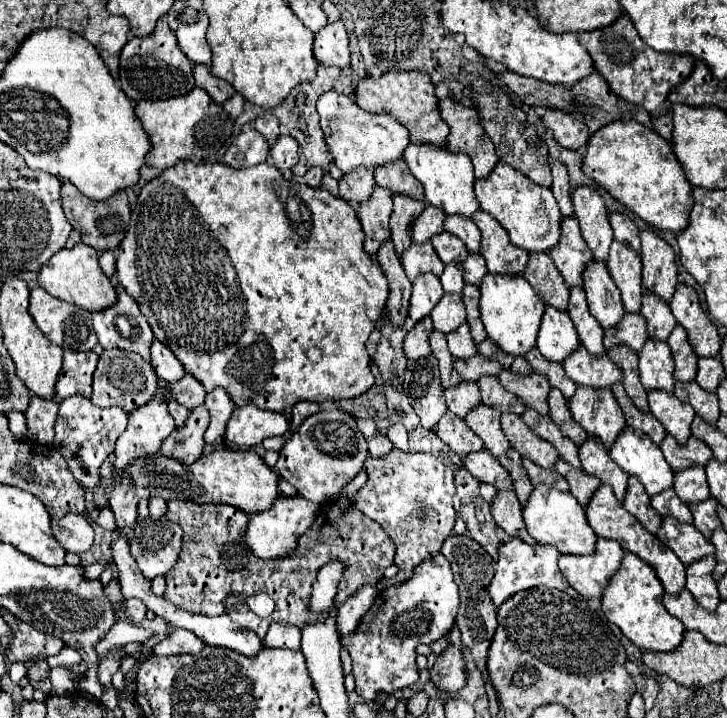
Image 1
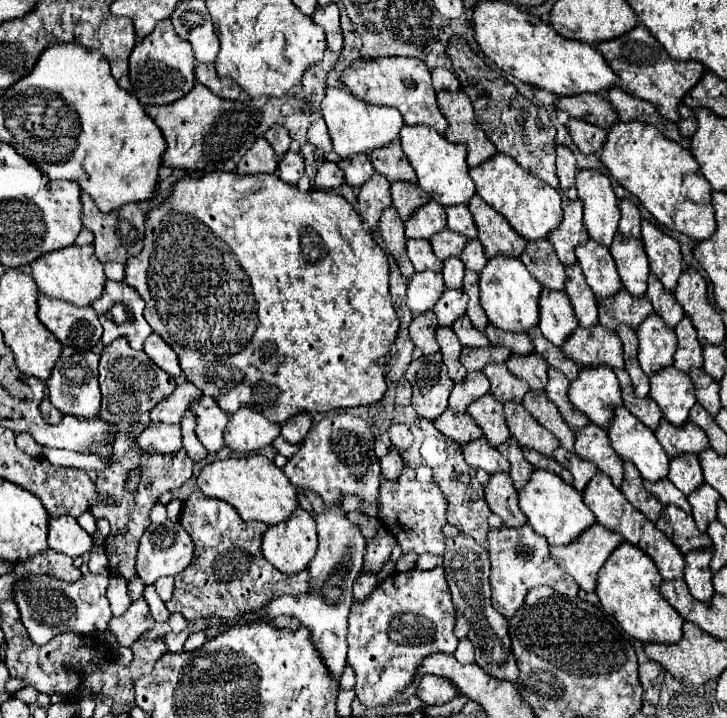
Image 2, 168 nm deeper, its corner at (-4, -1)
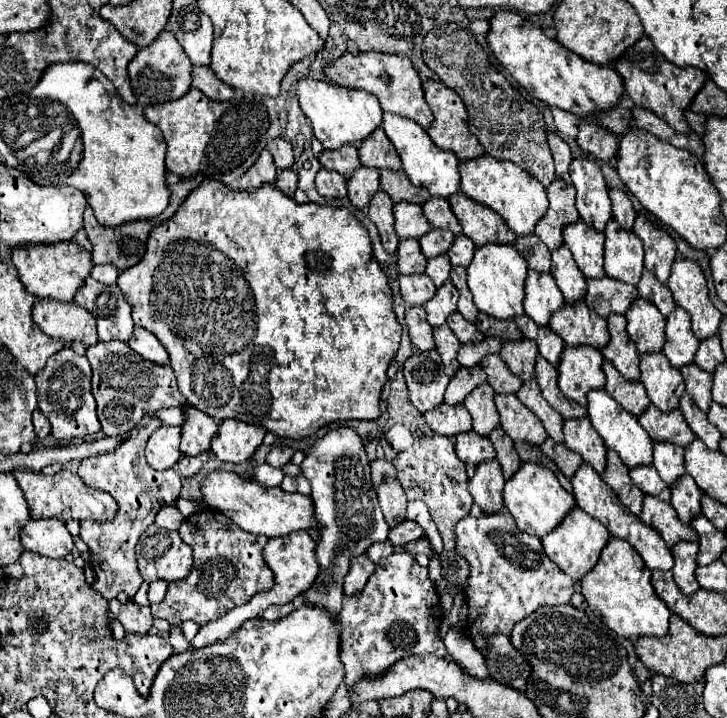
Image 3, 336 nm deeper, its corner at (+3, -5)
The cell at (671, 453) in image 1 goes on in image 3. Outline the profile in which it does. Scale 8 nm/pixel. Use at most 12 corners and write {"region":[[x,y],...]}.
{"region":[[653,405],[639,423],[657,443],[687,447],[695,441],[679,409]]}

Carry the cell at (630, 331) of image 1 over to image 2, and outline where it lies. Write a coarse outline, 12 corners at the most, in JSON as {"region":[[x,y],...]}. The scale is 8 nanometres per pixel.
{"region":[[624,287],[598,301],[598,321],[636,329],[654,309]]}

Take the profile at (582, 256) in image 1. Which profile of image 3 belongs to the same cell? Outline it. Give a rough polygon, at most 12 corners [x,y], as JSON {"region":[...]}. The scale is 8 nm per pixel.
{"region":[[561,179],[547,187],[549,211],[535,235],[551,251],[563,229],[577,223],[575,189]]}

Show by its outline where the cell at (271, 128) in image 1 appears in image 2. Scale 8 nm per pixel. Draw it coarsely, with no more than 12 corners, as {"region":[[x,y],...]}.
{"region":[[276,125],[264,133],[280,157],[292,139],[286,127]]}

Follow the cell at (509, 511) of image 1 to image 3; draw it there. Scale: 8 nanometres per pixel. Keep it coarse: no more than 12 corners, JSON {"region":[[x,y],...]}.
{"region":[[497,461],[477,465],[469,493],[483,513],[503,511]]}

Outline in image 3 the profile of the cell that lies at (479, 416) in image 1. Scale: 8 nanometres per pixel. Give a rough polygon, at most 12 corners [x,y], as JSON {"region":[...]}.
{"region":[[489,383],[465,397],[473,431],[481,437],[499,425]]}

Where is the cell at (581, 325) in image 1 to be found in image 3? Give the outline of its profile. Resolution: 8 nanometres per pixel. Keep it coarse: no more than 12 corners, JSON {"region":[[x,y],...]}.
{"region":[[553,251],[551,269],[567,303],[585,297],[585,277],[571,251]]}

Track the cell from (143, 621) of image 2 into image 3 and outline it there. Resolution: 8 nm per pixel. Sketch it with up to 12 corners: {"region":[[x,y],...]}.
{"region":[[107,601],[107,621],[119,621],[129,633],[147,633],[149,607],[133,601]]}

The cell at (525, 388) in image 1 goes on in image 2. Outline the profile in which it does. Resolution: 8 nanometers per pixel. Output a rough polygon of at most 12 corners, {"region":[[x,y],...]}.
{"region":[[540,353],[510,355],[506,367],[542,391],[548,363]]}

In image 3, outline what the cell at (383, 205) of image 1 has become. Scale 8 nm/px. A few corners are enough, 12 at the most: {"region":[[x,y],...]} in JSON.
{"region":[[359,167],[349,179],[349,199],[367,209],[379,191],[379,173]]}

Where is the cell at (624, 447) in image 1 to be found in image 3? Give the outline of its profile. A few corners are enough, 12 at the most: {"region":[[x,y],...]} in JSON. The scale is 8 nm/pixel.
{"region":[[605,389],[591,391],[589,419],[629,469],[653,463],[653,441]]}

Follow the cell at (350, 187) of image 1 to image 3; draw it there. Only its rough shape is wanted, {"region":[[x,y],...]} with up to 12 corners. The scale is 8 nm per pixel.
{"region":[[355,145],[323,151],[319,161],[349,179],[361,167]]}

